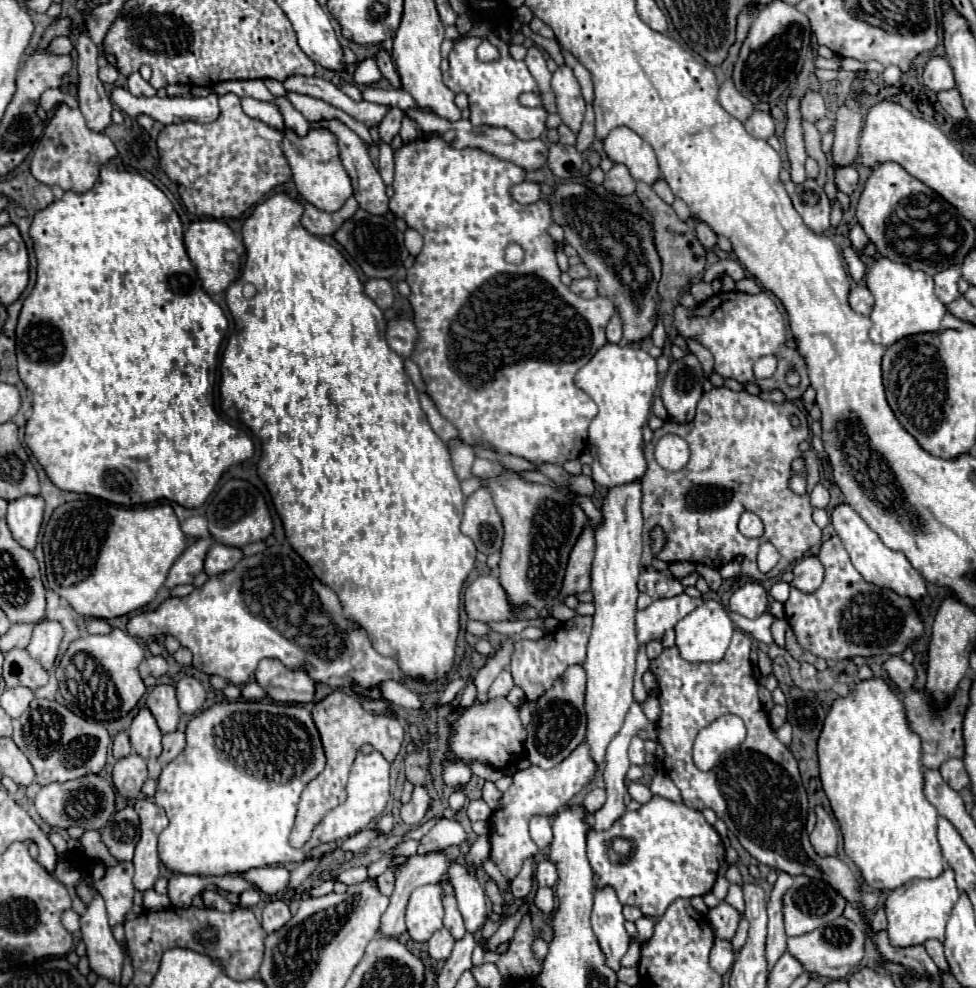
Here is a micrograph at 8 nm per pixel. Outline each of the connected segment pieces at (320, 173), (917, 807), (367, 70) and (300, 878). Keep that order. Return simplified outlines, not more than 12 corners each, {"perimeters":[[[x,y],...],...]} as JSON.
{"perimeters":[[[328,128],[284,132],[294,184],[318,210],[336,212],[352,184]],[[884,680],[834,700],[820,780],[874,890],[938,878],[920,738]],[[372,58],[360,60],[354,80],[380,80],[382,74]],[[314,856],[291,872],[287,890],[294,892],[322,860]]]}

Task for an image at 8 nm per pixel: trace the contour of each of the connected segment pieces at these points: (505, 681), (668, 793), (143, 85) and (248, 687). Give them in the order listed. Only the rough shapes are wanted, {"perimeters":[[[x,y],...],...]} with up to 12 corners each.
{"perimeters":[[[502,670],[492,682],[488,696],[506,696],[514,688],[512,674]],[[656,774],[652,794],[678,800],[678,788],[666,774]],[[140,76],[128,78],[134,96],[156,96],[156,90]],[[254,680],[242,686],[244,700],[266,696]]]}

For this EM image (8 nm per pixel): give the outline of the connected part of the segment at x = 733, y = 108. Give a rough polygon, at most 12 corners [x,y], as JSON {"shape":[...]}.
{"shape":[[732,80],[720,86],[718,102],[740,122],[754,110]]}

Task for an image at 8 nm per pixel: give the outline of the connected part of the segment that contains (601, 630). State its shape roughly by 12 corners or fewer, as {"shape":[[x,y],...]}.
{"shape":[[640,480],[594,528],[586,744],[600,766],[634,702]]}

